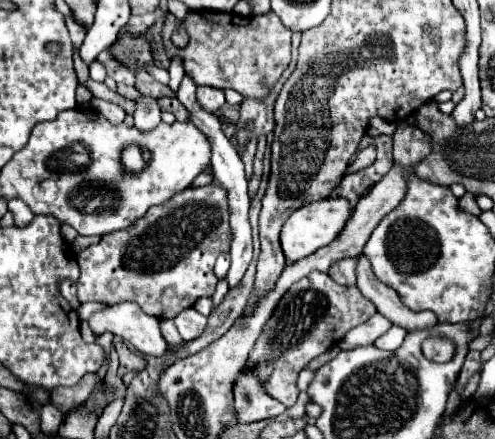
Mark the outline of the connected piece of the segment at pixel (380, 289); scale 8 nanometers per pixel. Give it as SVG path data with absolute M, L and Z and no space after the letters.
M364 255L358 257L356 271L358 271L356 287L362 291L362 295L366 299L370 299L376 305L378 313L388 317L394 325L400 325L406 331L416 331L422 327L432 327L436 323L436 315L430 311L420 311L420 313L412 311L410 313L410 309L400 303L398 293L376 279L376 275L372 273L370 261Z

